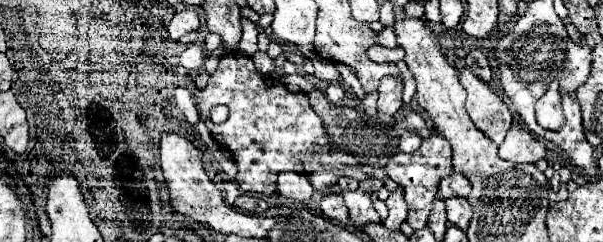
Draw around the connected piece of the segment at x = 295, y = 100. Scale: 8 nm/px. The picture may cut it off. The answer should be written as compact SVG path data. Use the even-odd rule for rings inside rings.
M240 52L225 54L217 70L211 74L209 84L203 90L195 90L193 94L197 110L213 138L223 148L231 150L233 162L237 164L237 184L243 192L263 196L275 194L277 176L281 172L313 174L317 170L359 166L351 154L345 154L327 136L321 118L313 112L305 94L293 94L281 86L281 82L265 86L263 76L255 69L251 57ZM217 104L225 104L229 108L229 118L225 124L213 124L209 120L209 110Z

